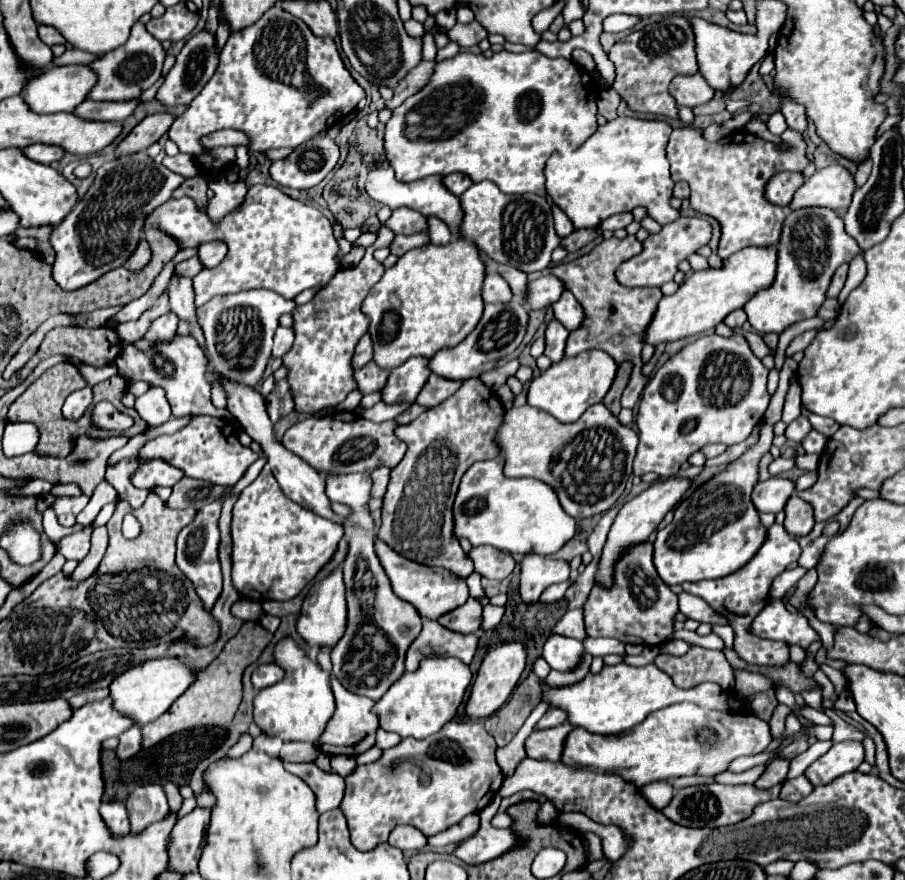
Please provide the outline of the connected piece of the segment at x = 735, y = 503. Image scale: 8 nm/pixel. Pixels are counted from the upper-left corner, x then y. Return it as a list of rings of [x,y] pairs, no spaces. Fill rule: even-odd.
[[[762,424],[758,442],[684,498],[674,510],[674,520],[664,530],[658,530],[654,566],[668,586],[724,578],[748,564],[760,550],[768,528],[760,522],[760,514],[756,512],[750,494],[758,482],[760,460],[770,450],[772,438],[772,424]]]

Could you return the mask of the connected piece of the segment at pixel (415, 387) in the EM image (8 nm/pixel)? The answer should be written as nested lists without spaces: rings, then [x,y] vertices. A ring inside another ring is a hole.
[[[422,356],[406,360],[400,368],[394,368],[390,372],[390,378],[382,390],[382,400],[388,404],[414,402],[428,376],[428,360],[424,360]]]

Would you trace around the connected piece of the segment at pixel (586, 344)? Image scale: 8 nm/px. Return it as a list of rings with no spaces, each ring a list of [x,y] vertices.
[[[616,236],[600,242],[590,254],[584,254],[572,262],[560,262],[554,268],[546,268],[540,274],[530,274],[530,280],[544,276],[544,274],[554,274],[560,280],[566,282],[568,290],[576,296],[576,300],[584,306],[586,320],[582,328],[570,332],[566,340],[565,356],[578,356],[584,350],[590,348],[600,348],[608,352],[616,362],[630,360],[634,362],[632,378],[622,394],[622,406],[624,408],[634,408],[646,382],[648,376],[642,374],[642,348],[644,348],[644,334],[648,324],[652,322],[652,316],[656,312],[656,304],[662,298],[660,288],[626,288],[616,280],[616,268],[630,260],[632,256],[642,252],[642,244],[636,240],[636,236],[626,236],[624,240],[618,240]]]

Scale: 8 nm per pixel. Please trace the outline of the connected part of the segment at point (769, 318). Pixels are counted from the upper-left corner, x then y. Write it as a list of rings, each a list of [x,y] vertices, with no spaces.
[[[804,208],[790,212],[786,216],[782,238],[778,244],[778,274],[770,288],[758,292],[746,306],[748,322],[760,334],[782,334],[788,326],[814,318],[822,302],[826,300],[826,290],[830,286],[832,274],[842,262],[850,262],[860,254],[860,246],[844,230],[844,220],[828,208]]]

